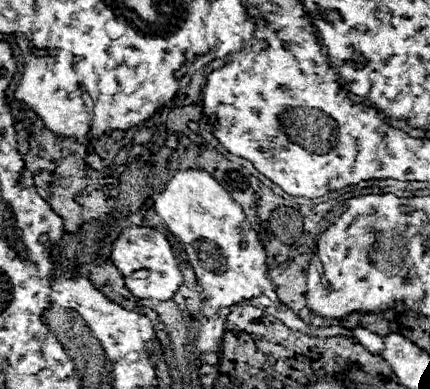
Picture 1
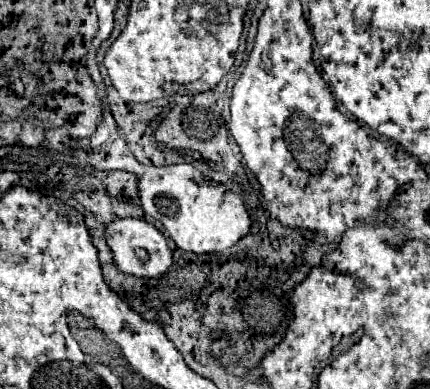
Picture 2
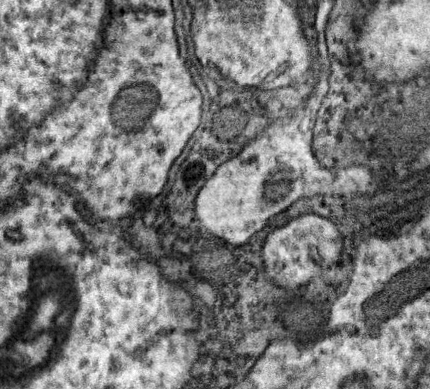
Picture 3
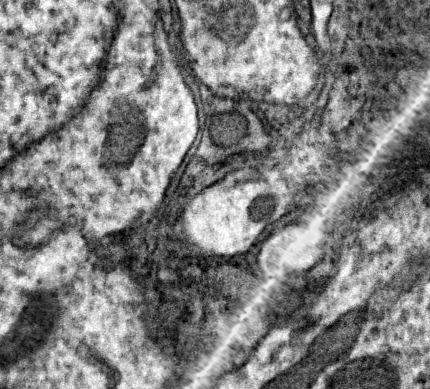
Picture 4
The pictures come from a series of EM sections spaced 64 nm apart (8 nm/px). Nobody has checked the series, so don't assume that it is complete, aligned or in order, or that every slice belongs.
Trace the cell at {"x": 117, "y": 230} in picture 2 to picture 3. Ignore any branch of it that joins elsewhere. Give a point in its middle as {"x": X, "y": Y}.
{"x": 292, "y": 257}

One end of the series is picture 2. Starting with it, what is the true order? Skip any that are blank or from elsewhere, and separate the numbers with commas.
2, 4, 1, 3

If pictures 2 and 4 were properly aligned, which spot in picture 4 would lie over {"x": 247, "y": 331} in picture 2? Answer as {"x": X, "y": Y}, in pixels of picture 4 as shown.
{"x": 179, "y": 335}

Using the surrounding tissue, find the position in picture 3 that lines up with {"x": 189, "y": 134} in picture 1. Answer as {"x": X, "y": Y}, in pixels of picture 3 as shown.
{"x": 158, "y": 225}

